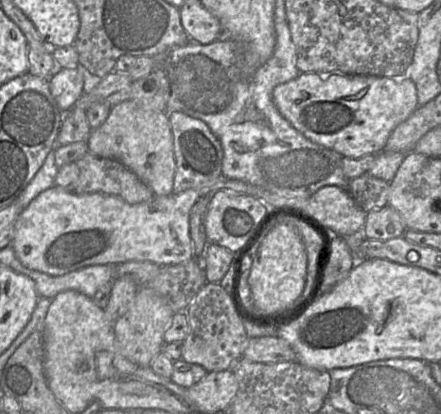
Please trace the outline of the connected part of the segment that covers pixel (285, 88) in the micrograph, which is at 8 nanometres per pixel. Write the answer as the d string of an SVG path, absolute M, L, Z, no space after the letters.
M300 73L295 79L277 85L272 99L280 114L306 138L349 158L382 153L391 132L419 106L411 79L372 75Z

